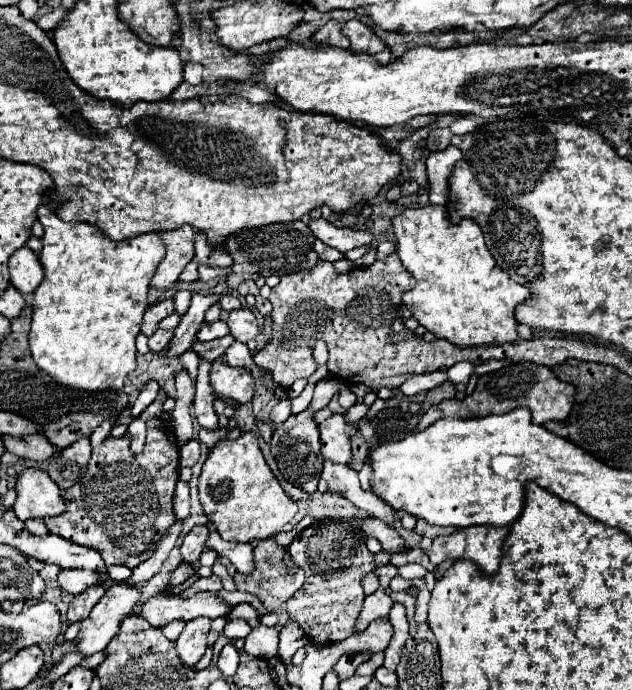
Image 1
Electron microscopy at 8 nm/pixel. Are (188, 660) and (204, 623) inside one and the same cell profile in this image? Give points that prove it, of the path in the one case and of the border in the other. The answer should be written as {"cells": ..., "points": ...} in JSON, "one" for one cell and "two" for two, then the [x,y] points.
{"cells":"one","points":[[182,644],[190,630]]}

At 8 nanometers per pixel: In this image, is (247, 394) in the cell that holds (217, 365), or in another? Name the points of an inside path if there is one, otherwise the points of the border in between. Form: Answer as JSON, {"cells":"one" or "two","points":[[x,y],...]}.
{"cells":"one","points":[[227,384]]}

